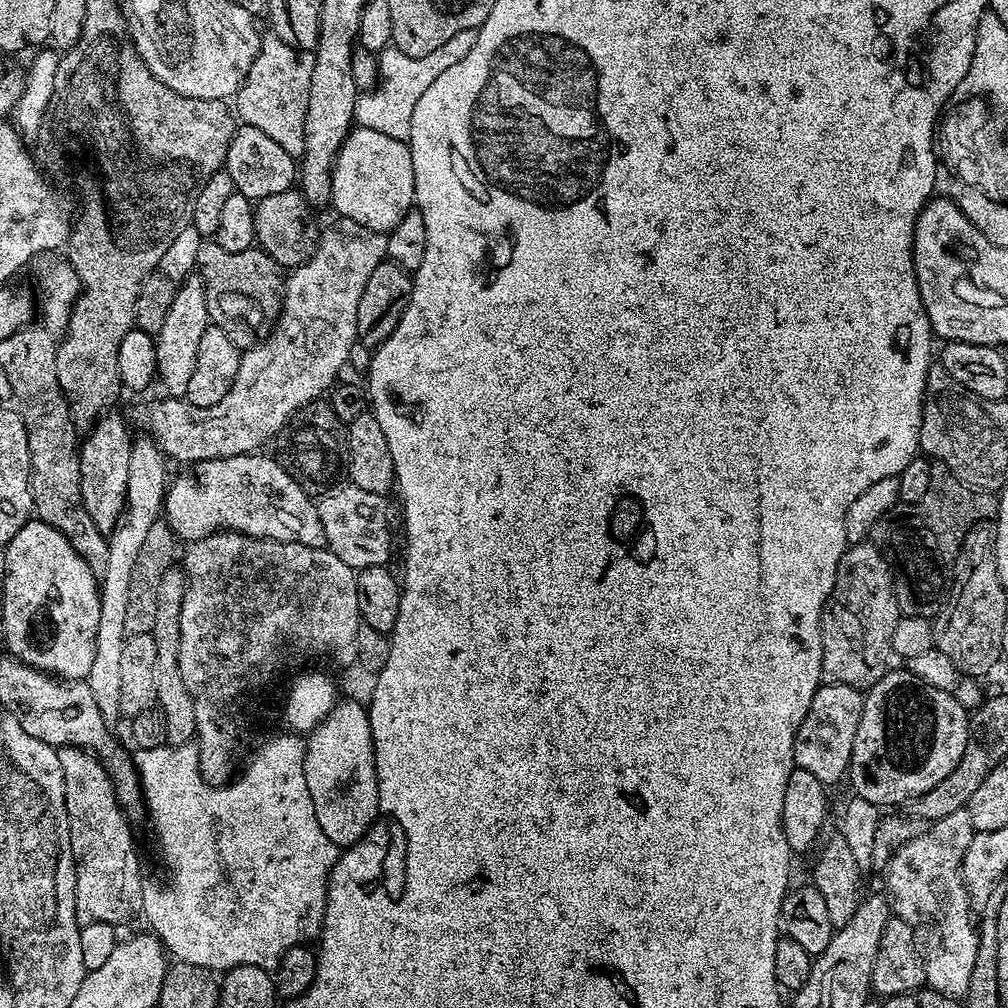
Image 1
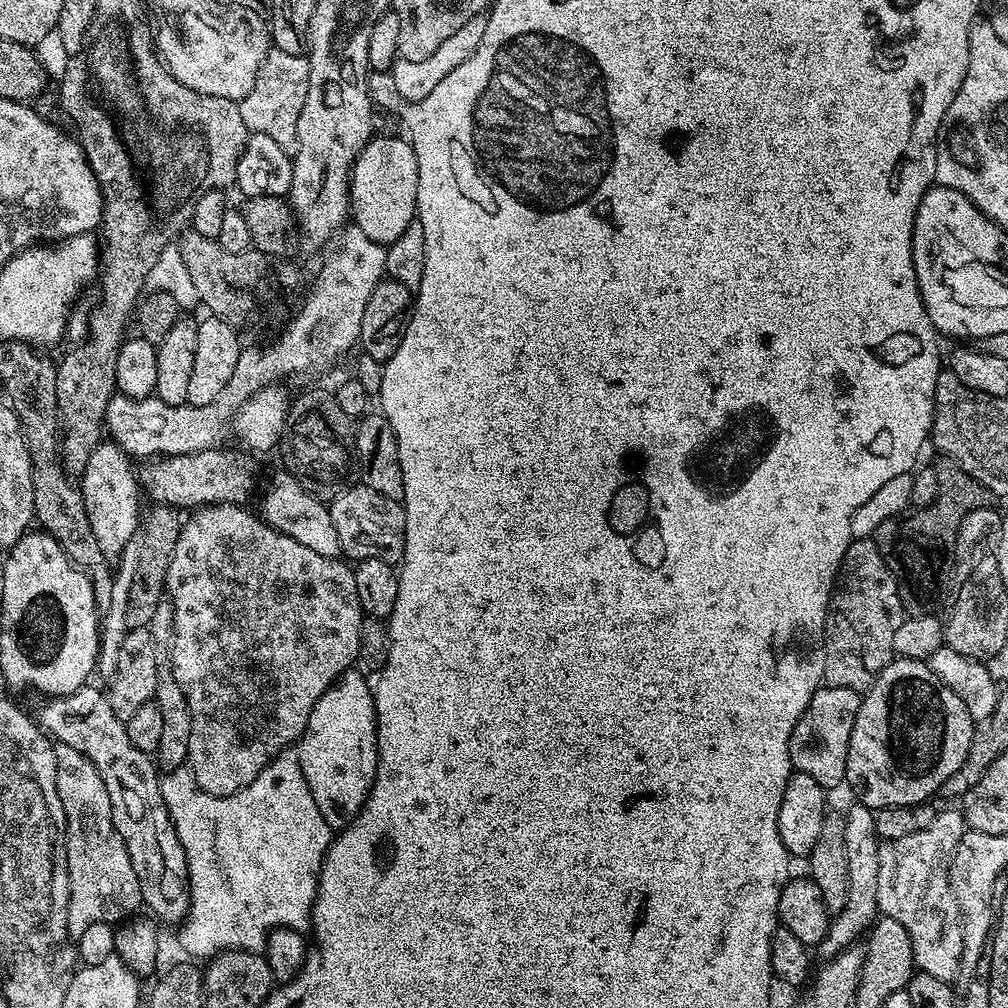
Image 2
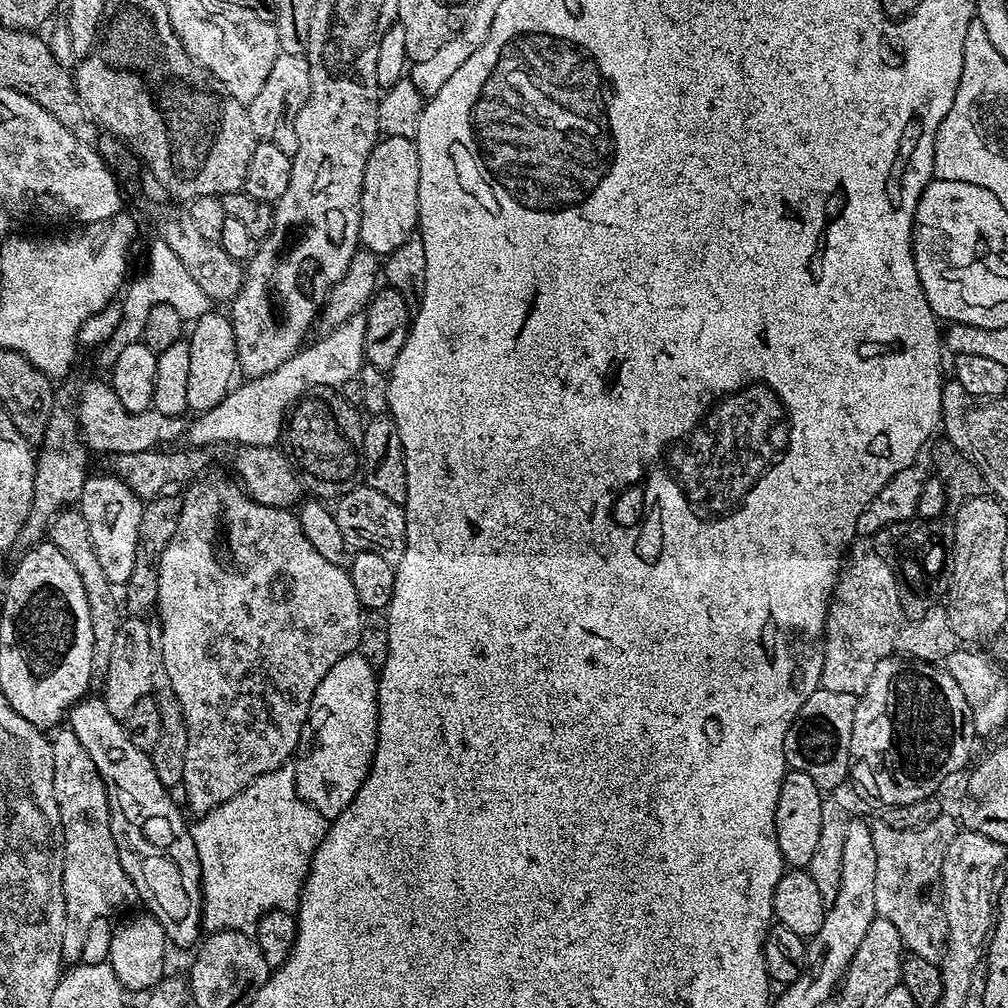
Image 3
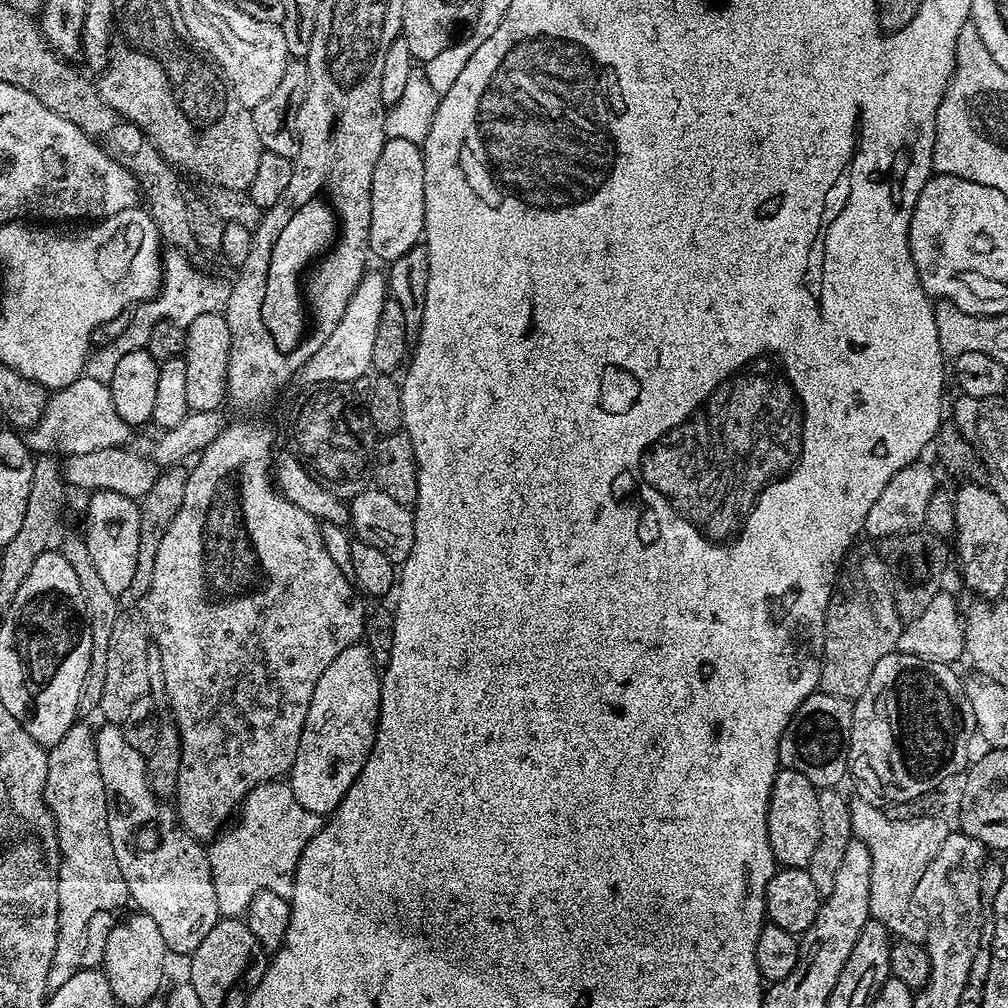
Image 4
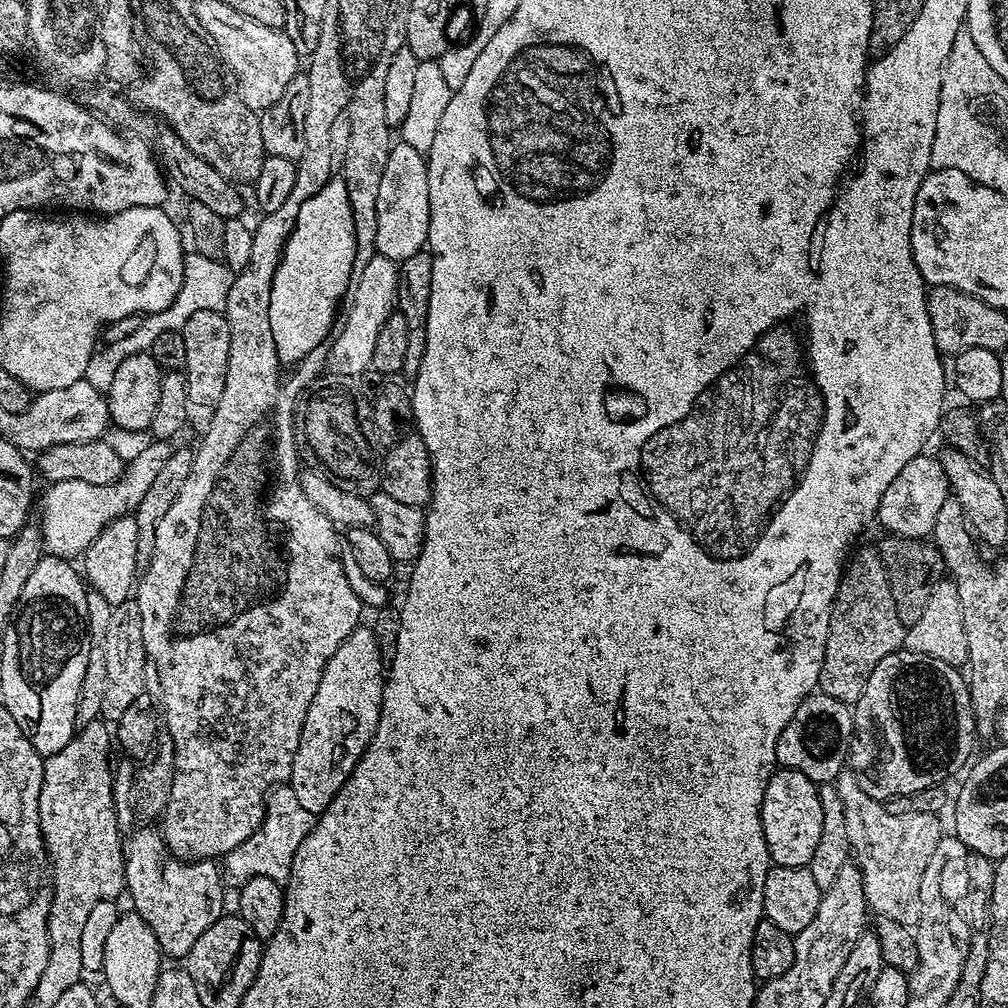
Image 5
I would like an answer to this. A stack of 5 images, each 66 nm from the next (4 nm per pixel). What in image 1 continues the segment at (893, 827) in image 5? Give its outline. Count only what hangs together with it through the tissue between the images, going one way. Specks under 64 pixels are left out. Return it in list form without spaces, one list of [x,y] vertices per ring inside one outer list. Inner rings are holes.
[[[959,808],[958,810],[954,810],[954,814],[946,814],[946,818],[931,821],[926,830],[926,834],[921,834],[919,838],[910,838],[910,842],[906,842],[906,846],[902,846],[893,854],[886,869],[886,875],[888,875],[888,889],[886,889],[886,892],[890,897],[891,911],[894,913],[895,919],[909,924],[912,928],[912,933],[916,935],[916,943],[920,946],[920,955],[924,957],[924,979],[927,987],[933,988],[938,994],[953,998],[967,997],[968,987],[970,986],[970,974],[974,974],[976,960],[982,955],[980,936],[976,933],[975,926],[972,925],[972,915],[974,915],[972,901],[968,899],[968,891],[966,890],[964,879],[960,873],[962,858],[966,854],[966,846],[970,846],[970,838],[972,837],[973,831],[972,819],[970,818],[968,809]]]

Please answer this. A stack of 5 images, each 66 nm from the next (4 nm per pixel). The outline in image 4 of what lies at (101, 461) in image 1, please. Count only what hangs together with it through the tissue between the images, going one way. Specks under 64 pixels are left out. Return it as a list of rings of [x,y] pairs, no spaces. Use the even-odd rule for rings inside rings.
[[[94,492],[88,499],[88,532],[83,533],[86,546],[90,550],[90,562],[98,570],[106,590],[117,598],[127,593],[134,570],[138,563],[138,526],[140,525],[140,505],[131,496],[113,492]]]

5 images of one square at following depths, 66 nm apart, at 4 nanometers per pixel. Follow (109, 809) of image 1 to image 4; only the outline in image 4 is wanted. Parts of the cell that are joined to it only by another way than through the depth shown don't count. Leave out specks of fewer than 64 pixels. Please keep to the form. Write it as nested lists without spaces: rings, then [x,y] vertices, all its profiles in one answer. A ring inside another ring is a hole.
[[[77,722],[66,730],[58,743],[47,749],[48,773],[44,787],[44,801],[56,823],[60,839],[60,929],[54,946],[54,962],[48,971],[49,989],[70,982],[76,972],[84,968],[82,950],[86,950],[86,925],[99,912],[112,912],[129,903],[126,878],[118,870],[114,846],[110,846],[108,829],[108,799],[102,774],[98,770],[98,754],[93,729]]]

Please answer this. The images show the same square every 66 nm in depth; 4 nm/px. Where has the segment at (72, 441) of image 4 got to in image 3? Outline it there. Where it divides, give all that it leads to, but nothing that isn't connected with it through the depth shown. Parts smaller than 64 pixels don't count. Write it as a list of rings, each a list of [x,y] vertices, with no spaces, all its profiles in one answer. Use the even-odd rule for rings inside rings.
[[[92,380],[81,392],[78,392],[79,431],[84,444],[93,453],[134,454],[135,452],[151,452],[161,446],[168,446],[171,440],[185,435],[186,424],[179,416],[158,414],[154,410],[131,412],[118,402],[118,394],[114,394],[111,383]]]

